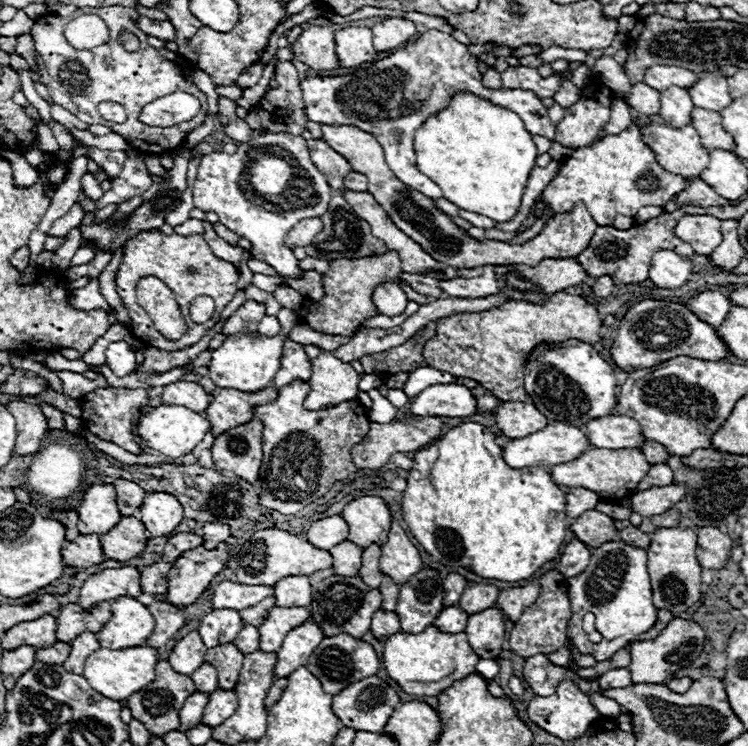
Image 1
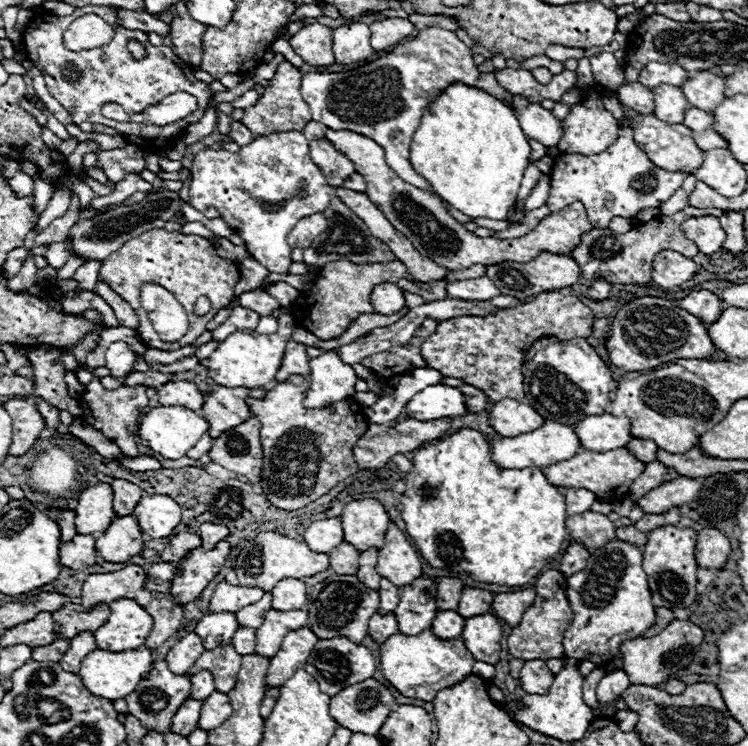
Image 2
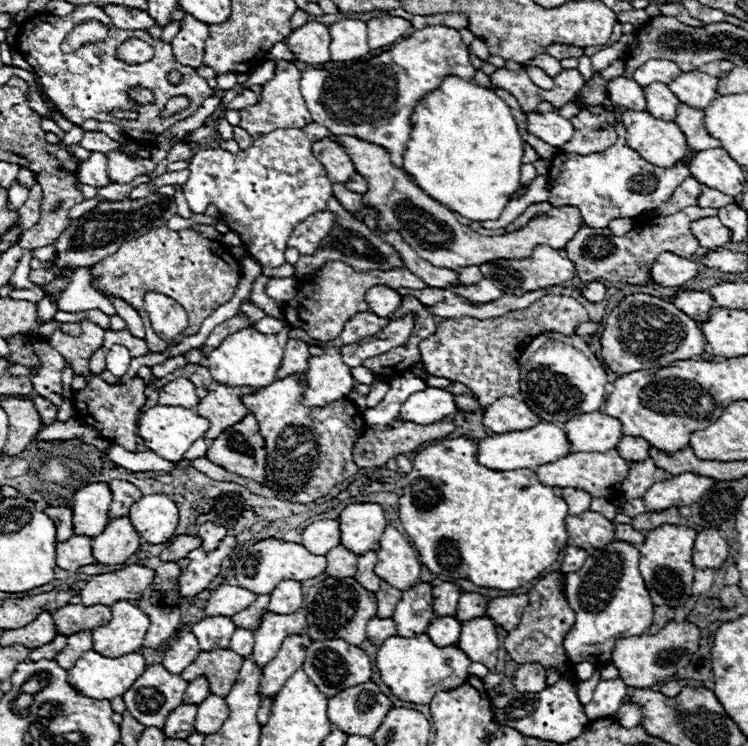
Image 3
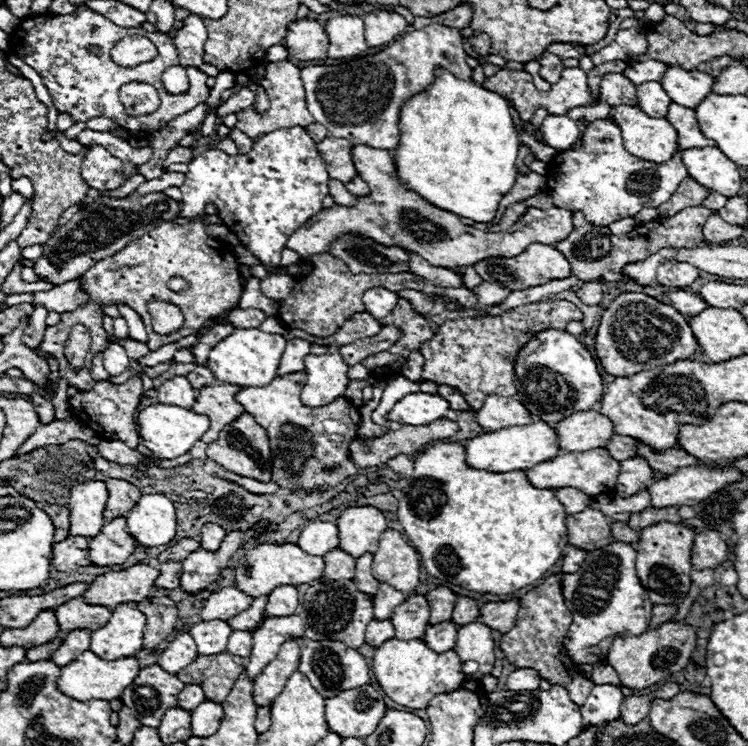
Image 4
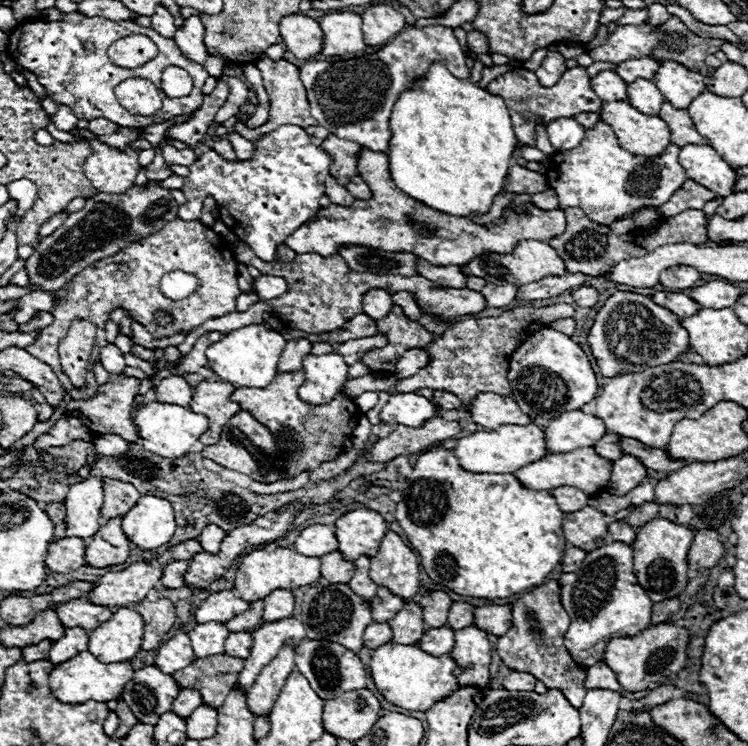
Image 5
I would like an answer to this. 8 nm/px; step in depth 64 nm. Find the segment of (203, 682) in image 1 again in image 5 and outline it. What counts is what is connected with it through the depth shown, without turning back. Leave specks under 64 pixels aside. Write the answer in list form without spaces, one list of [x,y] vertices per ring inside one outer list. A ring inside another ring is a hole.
[[[180,690],[172,704],[172,712],[178,714],[180,718],[188,718],[198,706],[202,706],[202,698],[196,690]]]

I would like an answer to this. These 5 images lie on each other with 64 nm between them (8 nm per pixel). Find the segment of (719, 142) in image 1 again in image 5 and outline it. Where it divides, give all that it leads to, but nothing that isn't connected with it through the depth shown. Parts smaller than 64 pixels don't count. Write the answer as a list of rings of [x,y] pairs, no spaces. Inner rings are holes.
[[[664,102],[660,106],[658,118],[662,118],[668,124],[672,144],[676,144],[676,146],[684,146],[688,142],[704,142],[706,144],[706,138],[700,136],[698,130],[694,128],[688,110],[674,108],[670,102]]]

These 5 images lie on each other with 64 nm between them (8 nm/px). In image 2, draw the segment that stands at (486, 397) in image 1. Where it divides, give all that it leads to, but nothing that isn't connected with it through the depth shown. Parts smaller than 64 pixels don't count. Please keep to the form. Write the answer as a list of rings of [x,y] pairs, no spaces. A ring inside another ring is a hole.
[[[462,384],[460,390],[464,392],[464,402],[466,402],[466,408],[468,412],[482,412],[488,408],[488,400],[486,396],[482,394],[482,390],[474,388],[474,386],[468,386],[468,384]]]

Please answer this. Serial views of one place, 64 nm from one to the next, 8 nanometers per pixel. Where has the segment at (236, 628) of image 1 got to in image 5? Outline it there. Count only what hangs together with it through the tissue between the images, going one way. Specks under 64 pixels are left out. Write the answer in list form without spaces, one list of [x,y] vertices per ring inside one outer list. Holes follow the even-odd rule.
[[[218,622],[196,624],[196,628],[192,628],[188,632],[196,658],[224,654],[224,640],[228,638],[228,634],[230,632],[226,630],[226,626],[218,624]]]

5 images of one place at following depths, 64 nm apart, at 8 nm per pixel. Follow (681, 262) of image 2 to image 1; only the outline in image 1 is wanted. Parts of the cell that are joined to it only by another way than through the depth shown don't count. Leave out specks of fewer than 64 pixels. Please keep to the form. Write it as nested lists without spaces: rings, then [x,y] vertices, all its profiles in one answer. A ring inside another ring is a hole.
[[[660,250],[650,262],[650,280],[664,290],[674,290],[686,284],[692,276],[692,262],[672,250]]]

